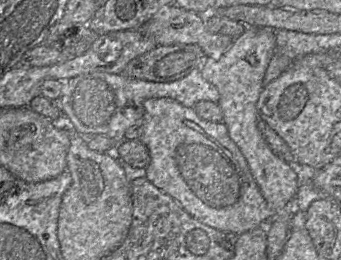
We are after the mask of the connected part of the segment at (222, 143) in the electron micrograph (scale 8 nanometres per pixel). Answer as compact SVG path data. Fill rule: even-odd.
M168 97L147 99L143 107L144 129L140 140L147 146L151 158L145 168L145 177L157 188L173 197L195 219L224 232L239 235L265 226L273 218L273 210L268 206L246 158L231 139L223 121L204 120L194 108L183 106Z

